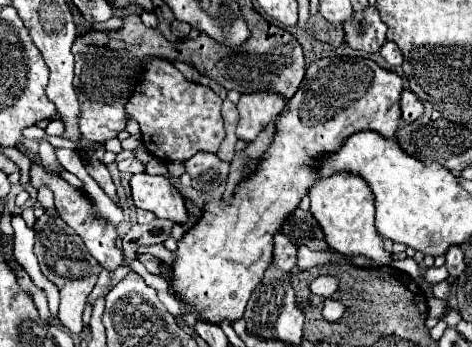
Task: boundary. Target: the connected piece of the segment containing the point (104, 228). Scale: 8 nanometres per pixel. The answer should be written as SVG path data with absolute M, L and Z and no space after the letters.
M31 161L29 177L31 177L31 185L33 185L35 189L39 189L39 187L49 187L49 189L53 191L53 195L55 195L55 207L57 207L61 219L63 219L71 229L75 229L75 233L77 233L77 235L83 239L83 243L87 245L87 251L91 253L91 257L95 257L101 267L105 267L107 271L115 271L115 269L121 265L121 261L123 261L121 251L119 251L119 247L115 245L117 227L115 227L113 223L109 223L109 221L97 211L97 207L93 205L93 201L91 201L83 191L79 191L79 189L75 189L73 185L69 185L63 177L57 177L57 175L45 171L45 167L43 167L41 163Z

